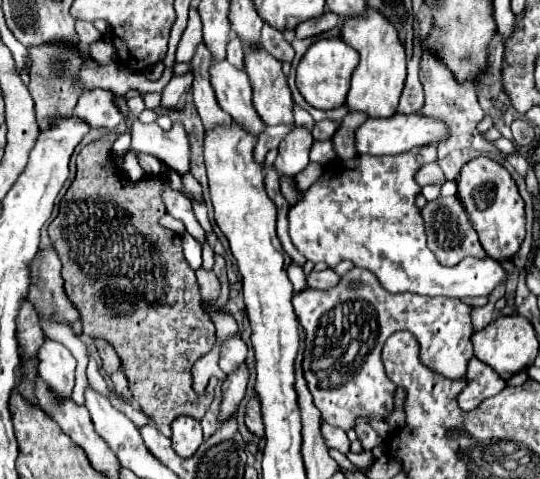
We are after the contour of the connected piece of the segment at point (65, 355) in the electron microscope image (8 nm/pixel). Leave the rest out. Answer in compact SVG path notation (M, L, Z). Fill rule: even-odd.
M45 339L39 351L39 375L47 383L49 391L57 401L71 399L73 383L75 383L75 357L67 347L53 339Z

